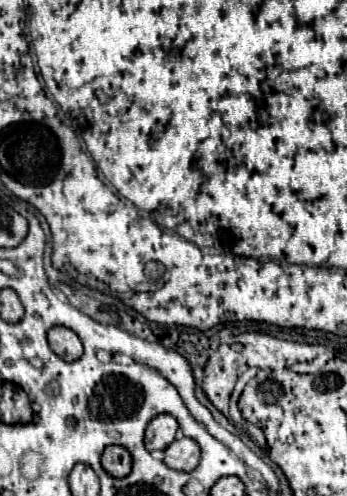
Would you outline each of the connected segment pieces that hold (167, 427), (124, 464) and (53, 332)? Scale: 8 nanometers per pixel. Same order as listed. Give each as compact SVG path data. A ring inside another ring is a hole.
M158 415L154 417L148 427L146 427L146 435L144 435L144 445L148 451L156 451L156 449L166 449L178 431L178 423L172 415Z
M110 445L102 453L102 467L104 467L104 471L108 475L112 475L116 479L122 479L132 469L132 457L130 457L130 453L124 447Z
M52 327L48 331L48 343L50 343L50 349L64 361L76 361L82 357L82 341L80 337L66 329L66 327Z

